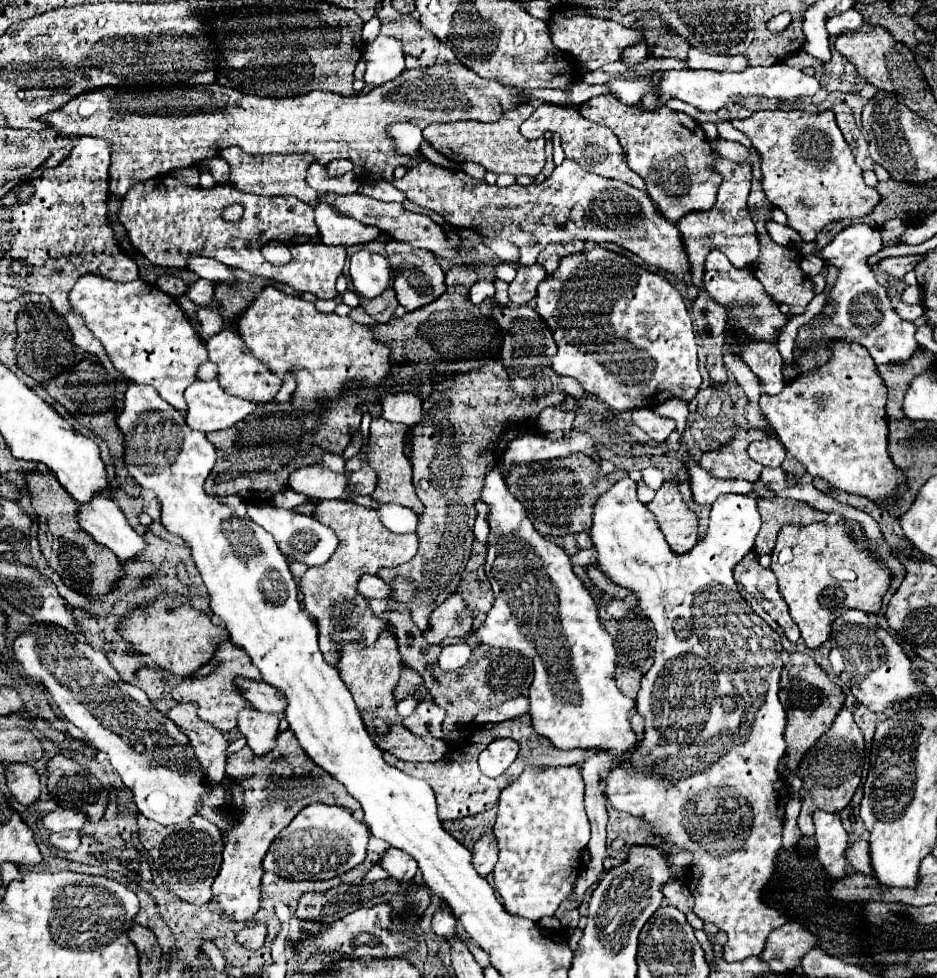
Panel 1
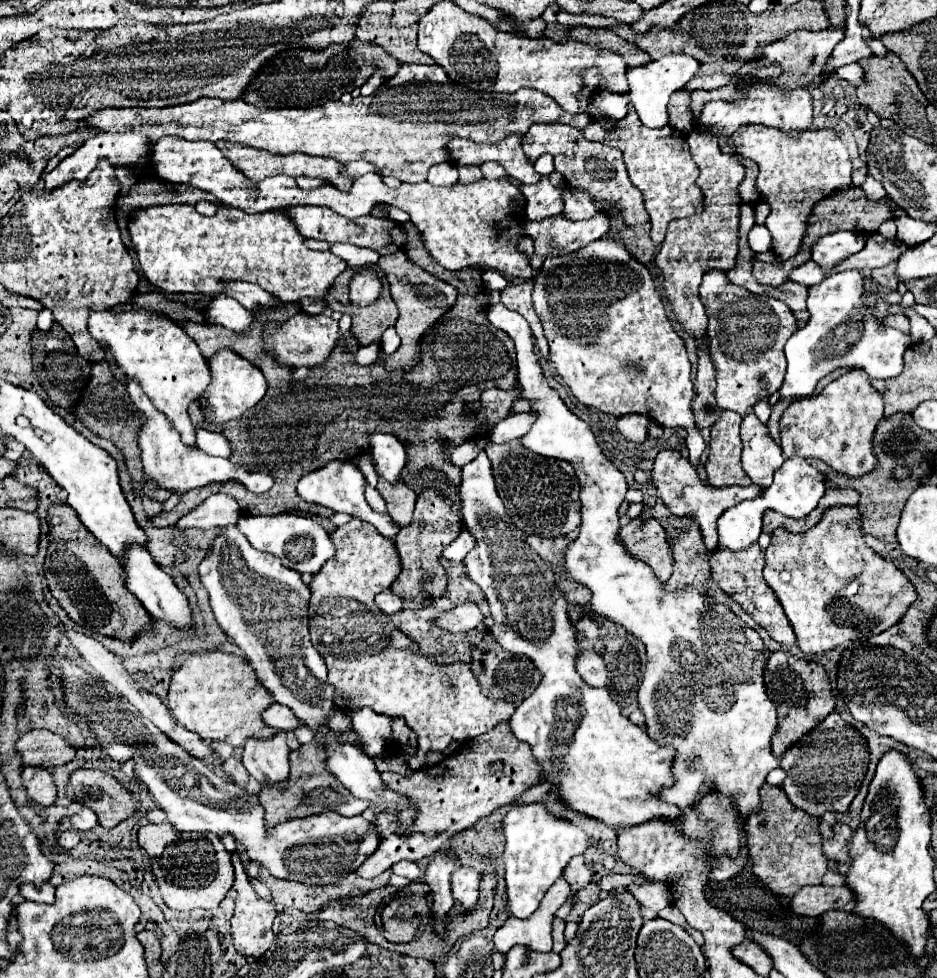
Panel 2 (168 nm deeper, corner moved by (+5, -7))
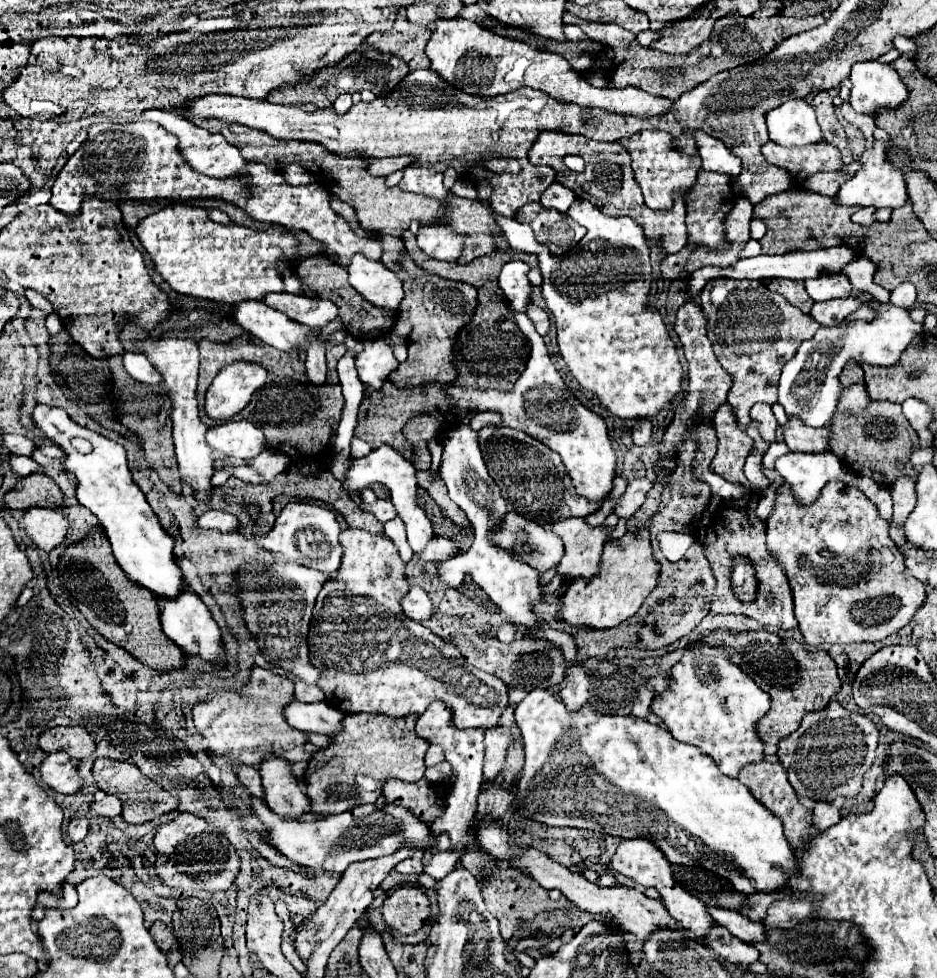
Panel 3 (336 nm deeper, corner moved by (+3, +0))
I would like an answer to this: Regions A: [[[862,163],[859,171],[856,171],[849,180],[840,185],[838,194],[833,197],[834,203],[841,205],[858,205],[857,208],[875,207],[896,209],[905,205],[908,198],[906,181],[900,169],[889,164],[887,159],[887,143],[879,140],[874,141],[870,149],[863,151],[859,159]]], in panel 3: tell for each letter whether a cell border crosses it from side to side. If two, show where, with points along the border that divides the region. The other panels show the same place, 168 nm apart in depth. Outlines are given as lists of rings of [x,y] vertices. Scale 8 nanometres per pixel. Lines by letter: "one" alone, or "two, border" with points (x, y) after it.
A: one

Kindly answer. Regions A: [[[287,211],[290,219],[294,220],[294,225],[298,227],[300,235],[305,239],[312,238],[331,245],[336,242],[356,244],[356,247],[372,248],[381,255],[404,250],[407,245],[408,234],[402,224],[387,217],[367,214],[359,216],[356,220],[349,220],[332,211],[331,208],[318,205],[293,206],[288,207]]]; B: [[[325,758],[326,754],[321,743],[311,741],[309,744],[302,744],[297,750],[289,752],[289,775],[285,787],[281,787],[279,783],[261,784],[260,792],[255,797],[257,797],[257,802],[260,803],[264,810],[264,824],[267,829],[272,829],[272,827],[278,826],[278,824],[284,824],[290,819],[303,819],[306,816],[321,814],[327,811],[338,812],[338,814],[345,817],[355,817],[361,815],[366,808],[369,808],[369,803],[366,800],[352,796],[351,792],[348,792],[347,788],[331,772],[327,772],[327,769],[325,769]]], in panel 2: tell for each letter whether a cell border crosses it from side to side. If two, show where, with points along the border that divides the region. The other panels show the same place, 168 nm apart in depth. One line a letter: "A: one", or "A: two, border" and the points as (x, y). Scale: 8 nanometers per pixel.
A: one
B: one

